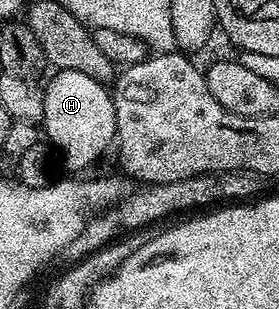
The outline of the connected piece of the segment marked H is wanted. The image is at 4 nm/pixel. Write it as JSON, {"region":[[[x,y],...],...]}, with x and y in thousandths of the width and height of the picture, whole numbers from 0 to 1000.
{"region":[[[204,227],[186,236],[176,272],[158,275],[154,317],[154,427],[176,437],[172,463],[197,482],[201,502],[251,544],[251,560],[276,563],[287,544],[319,544],[376,489],[394,489],[419,434],[419,385],[405,340],[401,294],[312,239],[283,239],[283,227]]]}

